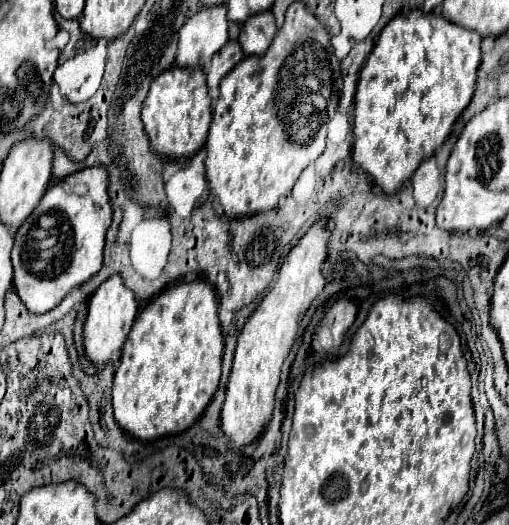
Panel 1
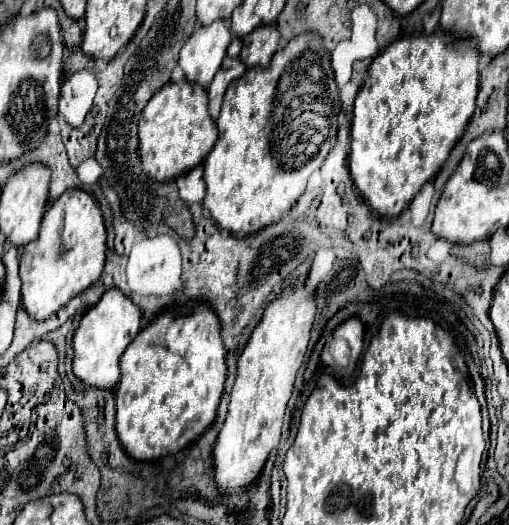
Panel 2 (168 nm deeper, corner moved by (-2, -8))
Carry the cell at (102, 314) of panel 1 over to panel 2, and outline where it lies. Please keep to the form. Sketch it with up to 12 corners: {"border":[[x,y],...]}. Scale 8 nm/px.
{"border":[[106,290],[72,338],[86,386],[116,386],[140,308]]}

